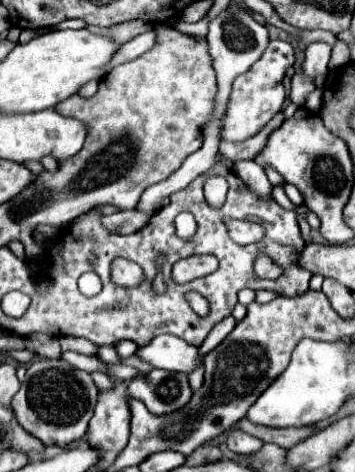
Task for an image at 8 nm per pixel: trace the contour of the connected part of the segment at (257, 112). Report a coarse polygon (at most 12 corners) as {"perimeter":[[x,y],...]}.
{"perimeter":[[270,40],[232,86],[222,138],[258,134],[284,102],[294,64],[288,42]]}

